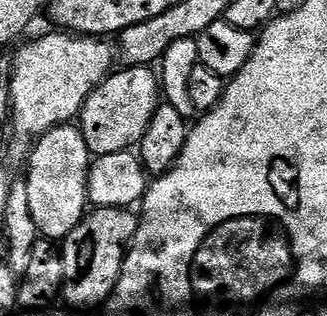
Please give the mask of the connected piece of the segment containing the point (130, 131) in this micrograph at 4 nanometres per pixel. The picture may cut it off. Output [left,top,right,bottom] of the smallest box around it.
[77,66,161,157]

